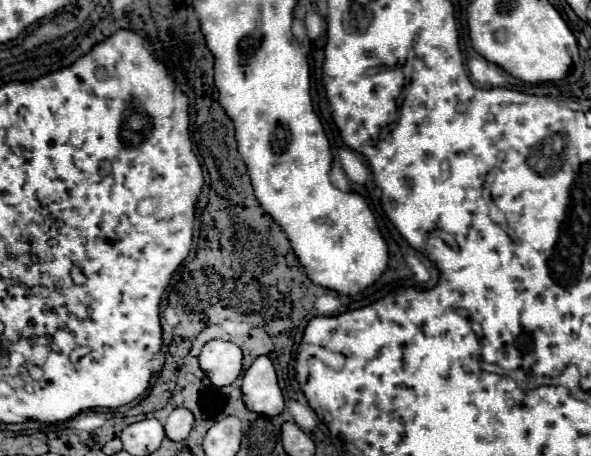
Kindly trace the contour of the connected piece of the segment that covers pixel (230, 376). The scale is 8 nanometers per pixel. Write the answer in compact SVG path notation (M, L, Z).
M210 340L198 360L204 374L218 388L232 384L242 372L242 350L228 340Z

